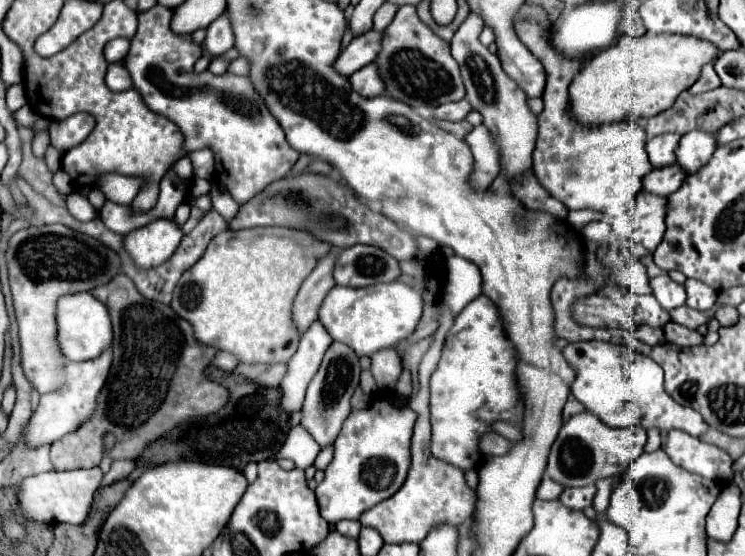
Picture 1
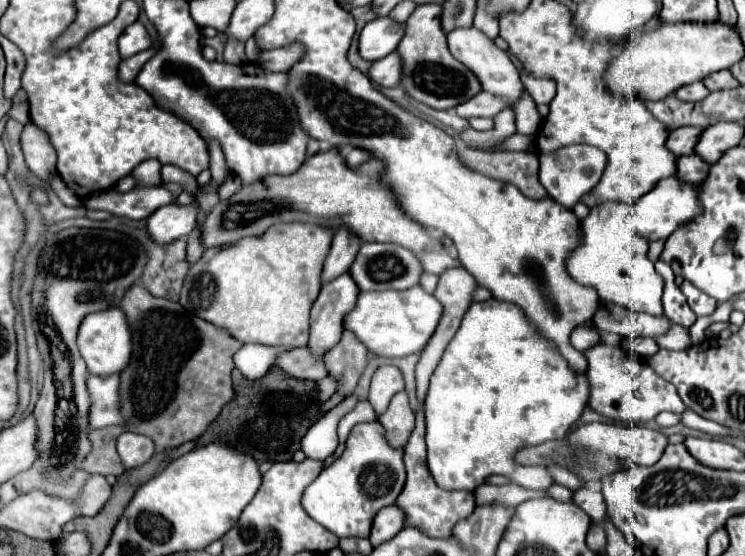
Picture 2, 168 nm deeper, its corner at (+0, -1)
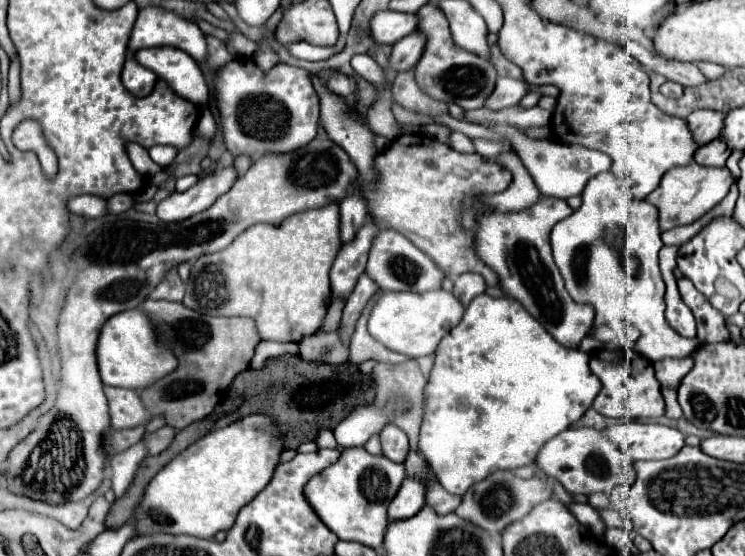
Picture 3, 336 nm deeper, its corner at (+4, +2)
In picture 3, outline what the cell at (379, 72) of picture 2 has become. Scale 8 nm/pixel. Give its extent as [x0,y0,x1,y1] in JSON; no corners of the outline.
[391,33,425,71]

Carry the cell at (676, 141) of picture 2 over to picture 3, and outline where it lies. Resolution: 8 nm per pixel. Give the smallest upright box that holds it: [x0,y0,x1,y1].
[687,109,725,145]

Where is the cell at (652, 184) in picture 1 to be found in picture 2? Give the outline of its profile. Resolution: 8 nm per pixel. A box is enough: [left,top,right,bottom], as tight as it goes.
[675,154,709,182]

